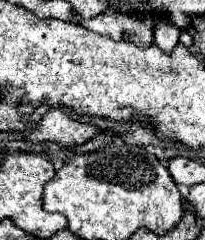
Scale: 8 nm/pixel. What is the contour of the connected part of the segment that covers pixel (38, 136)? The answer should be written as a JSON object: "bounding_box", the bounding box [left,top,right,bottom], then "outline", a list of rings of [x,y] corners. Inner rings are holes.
{"bounding_box":[27,107,99,147],"outline":[[[51,107],[41,119],[41,123],[27,135],[27,139],[33,143],[55,141],[55,143],[63,143],[63,147],[75,147],[95,137],[97,131],[99,129],[95,125],[75,121],[63,109]]]}

